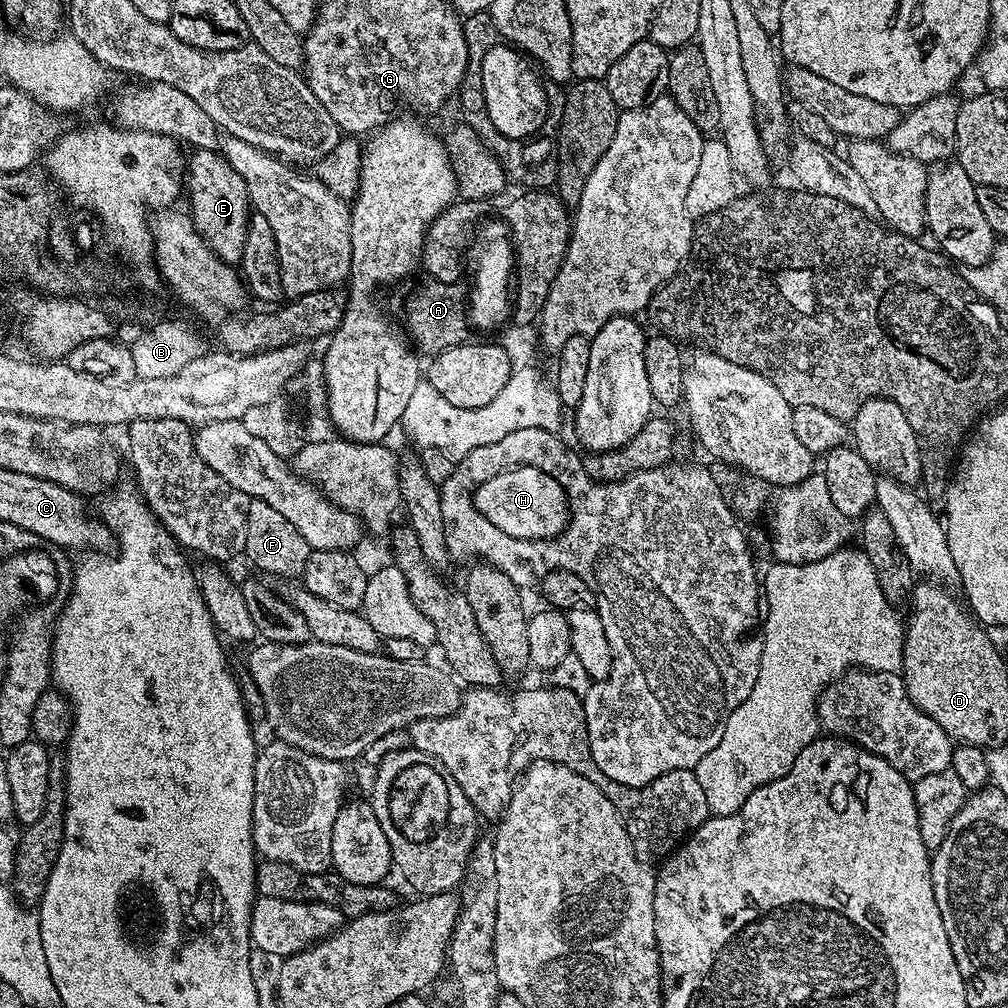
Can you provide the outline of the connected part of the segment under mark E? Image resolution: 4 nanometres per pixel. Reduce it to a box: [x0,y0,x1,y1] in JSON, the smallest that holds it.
[186,148,250,266]

